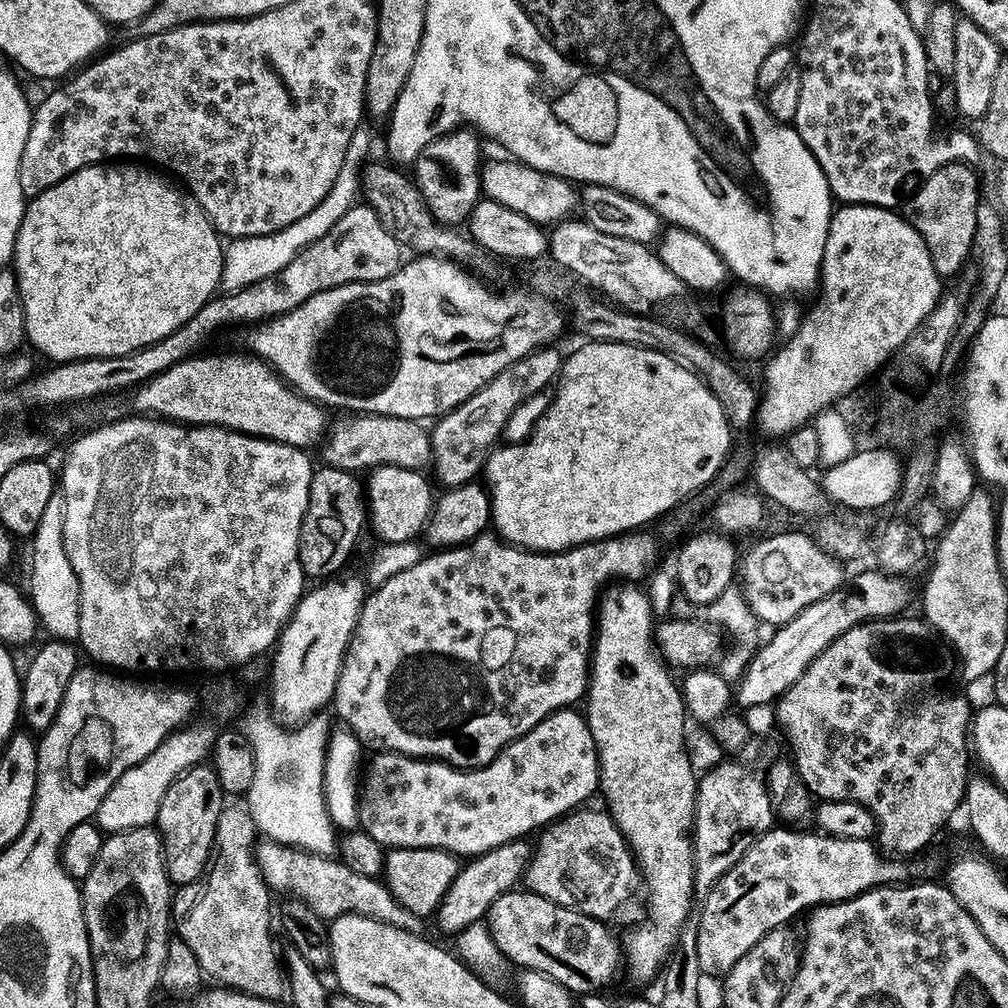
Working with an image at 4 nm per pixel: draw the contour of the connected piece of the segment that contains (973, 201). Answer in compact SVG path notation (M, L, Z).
M964 164L946 165L933 176L927 177L924 183L911 193L910 199L903 205L902 212L908 223L918 230L922 242L926 242L930 258L934 262L934 270L942 278L952 276L960 268L960 263L973 255L976 242L976 227L978 226L978 208L982 203L982 192L976 186L976 176L971 167Z

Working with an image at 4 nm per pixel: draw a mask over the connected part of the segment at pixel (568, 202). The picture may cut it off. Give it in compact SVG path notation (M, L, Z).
M505 161L487 163L481 171L481 191L487 199L522 214L541 228L557 226L573 217L572 212L578 208L578 192L569 181L526 167L520 161Z

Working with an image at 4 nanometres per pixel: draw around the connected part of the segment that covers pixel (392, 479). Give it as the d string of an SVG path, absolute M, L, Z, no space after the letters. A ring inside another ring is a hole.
M378 468L367 477L366 480L366 512L370 517L370 528L373 528L386 544L401 544L413 542L416 535L423 533L428 526L428 519L432 517L434 495L428 485L427 475L424 472L411 472L405 468Z

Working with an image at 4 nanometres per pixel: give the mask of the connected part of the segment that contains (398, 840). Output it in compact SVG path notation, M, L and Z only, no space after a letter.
M576 710L555 712L553 716L543 720L534 730L530 730L530 734L526 734L521 740L516 740L511 746L505 748L504 753L498 758L494 758L494 762L490 762L490 766L485 768L461 770L451 768L448 764L442 764L439 760L416 760L413 756L399 756L396 752L381 752L371 758L373 759L372 765L369 768L367 765L366 775L362 780L360 828L366 834L370 834L370 838L374 838L374 842L381 844L385 850L393 848L422 850L423 848L429 848L430 850L452 852L461 858L484 856L510 842L531 837L531 832L537 831L536 833L539 833L541 830L563 820L569 814L583 809L587 805L584 803L592 795L597 795L600 792L600 756L596 753L596 743L592 741L592 734L588 731L587 719L581 713L579 716Z

